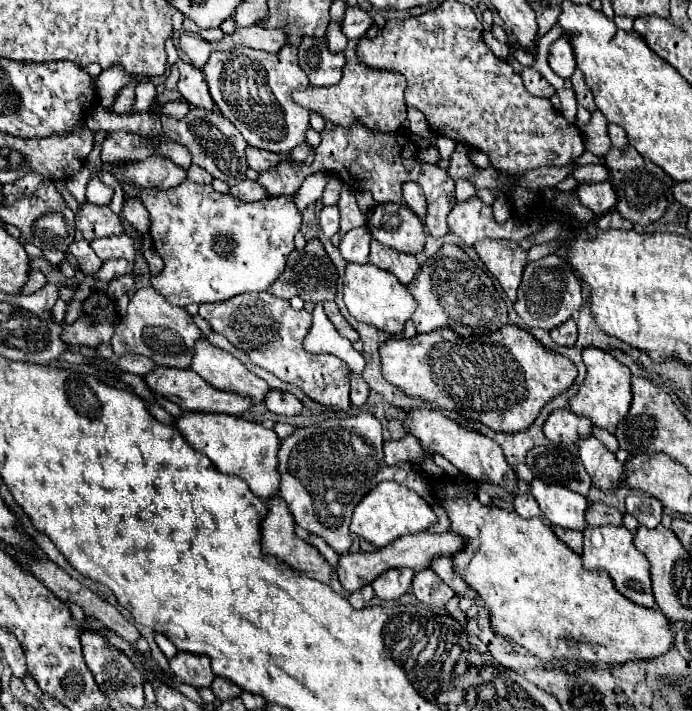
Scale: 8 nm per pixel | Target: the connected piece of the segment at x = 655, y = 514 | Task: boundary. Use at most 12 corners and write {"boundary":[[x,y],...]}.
{"boundary":[[630,494],[626,512],[642,526],[654,528],[662,504],[648,494]]}

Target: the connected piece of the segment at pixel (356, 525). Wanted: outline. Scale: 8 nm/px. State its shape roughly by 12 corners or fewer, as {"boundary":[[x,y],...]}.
{"boundary":[[382,482],[350,530],[380,548],[438,522],[414,490]]}

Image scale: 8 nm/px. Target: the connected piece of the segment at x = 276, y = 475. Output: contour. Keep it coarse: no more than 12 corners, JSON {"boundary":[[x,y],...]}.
{"boundary":[[186,412],[176,428],[258,498],[280,494],[274,430]]}

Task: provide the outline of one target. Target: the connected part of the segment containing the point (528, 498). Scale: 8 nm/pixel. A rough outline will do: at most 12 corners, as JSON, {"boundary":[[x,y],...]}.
{"boundary":[[530,492],[514,498],[514,510],[522,518],[540,516]]}

